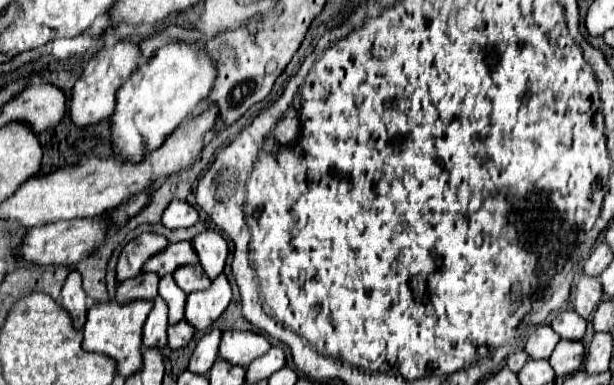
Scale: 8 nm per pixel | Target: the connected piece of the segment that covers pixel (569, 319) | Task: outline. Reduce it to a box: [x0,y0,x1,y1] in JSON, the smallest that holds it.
[552,310,588,340]

